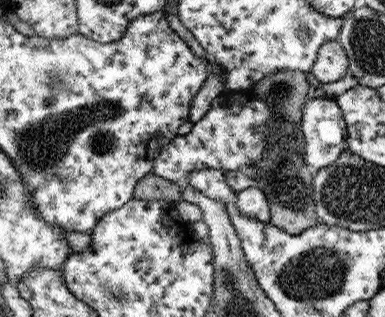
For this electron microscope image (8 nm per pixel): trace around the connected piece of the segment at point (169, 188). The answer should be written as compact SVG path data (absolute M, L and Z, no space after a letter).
M154 172L139 180L135 185L134 199L152 201L166 198L177 203L181 199L183 183L168 181Z

